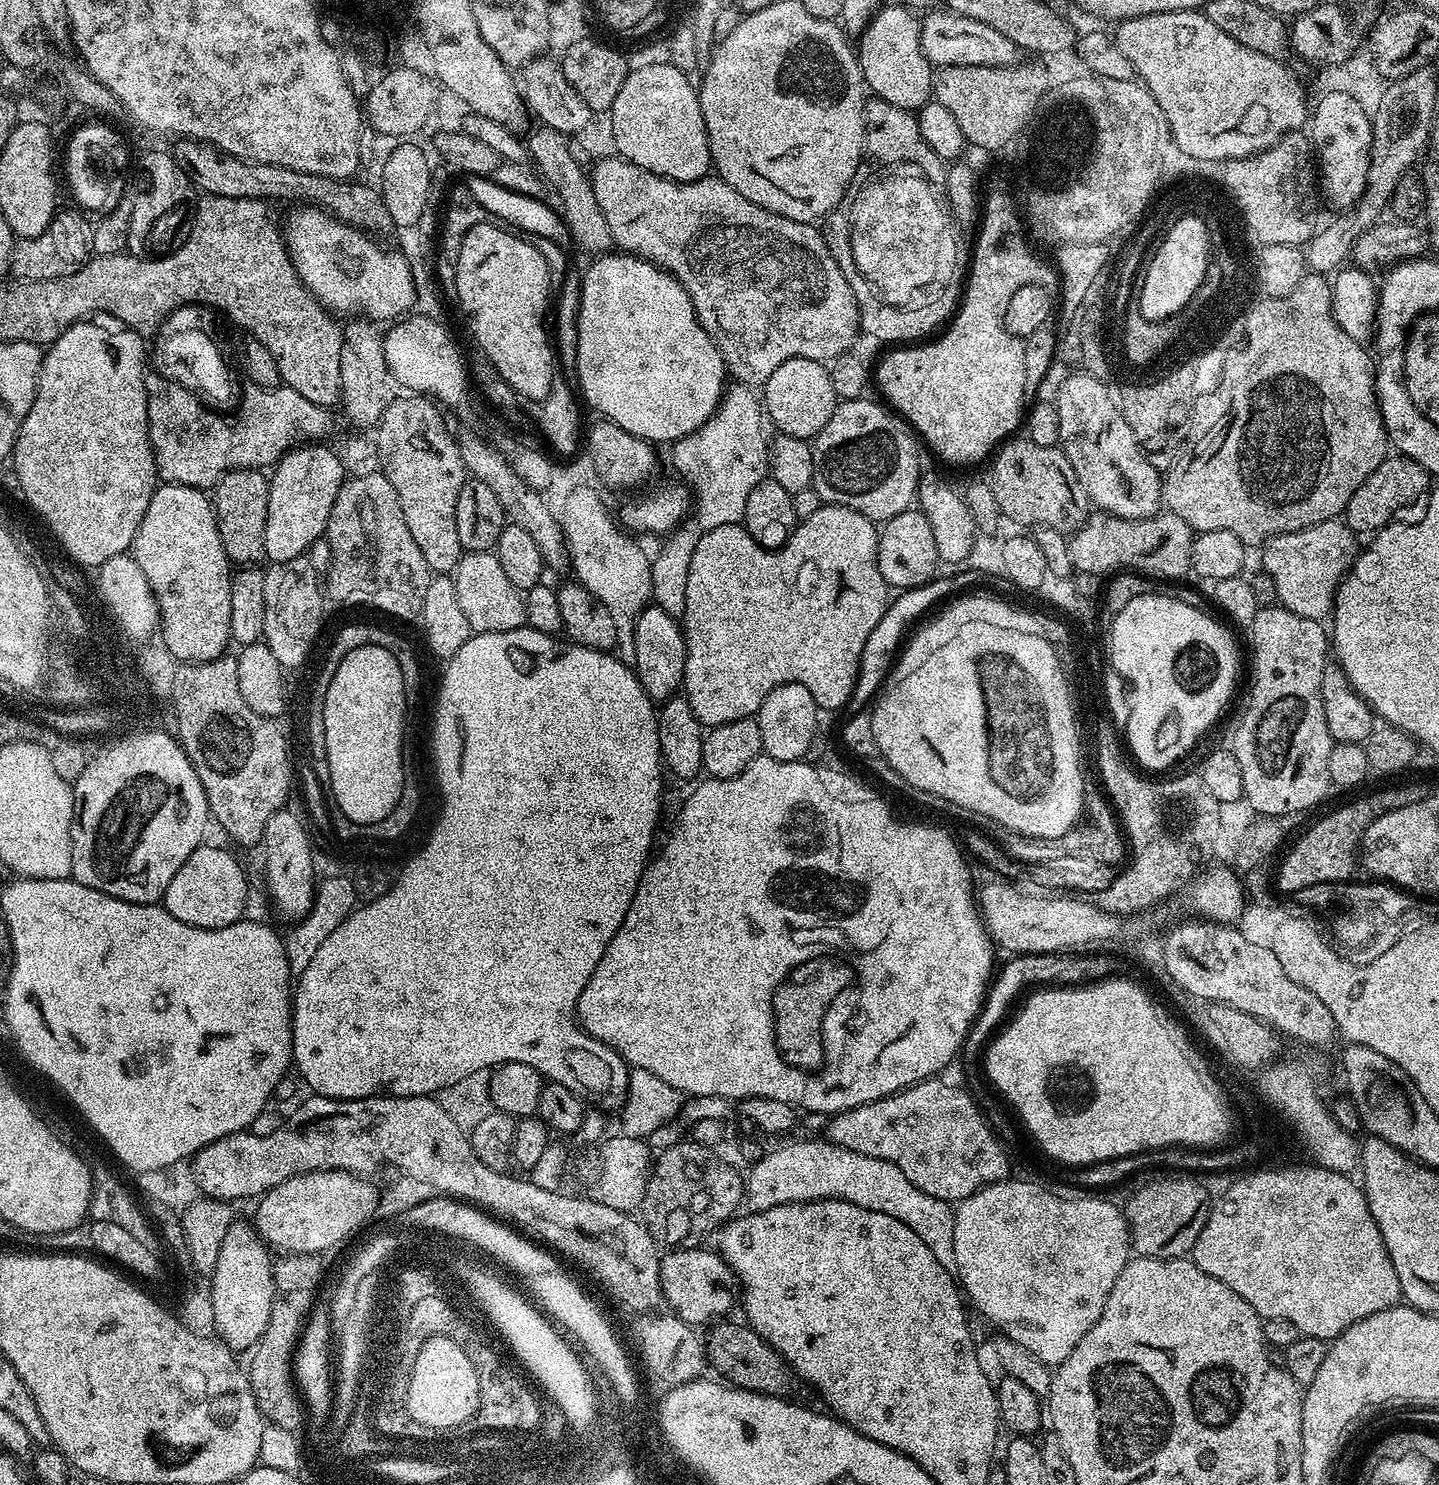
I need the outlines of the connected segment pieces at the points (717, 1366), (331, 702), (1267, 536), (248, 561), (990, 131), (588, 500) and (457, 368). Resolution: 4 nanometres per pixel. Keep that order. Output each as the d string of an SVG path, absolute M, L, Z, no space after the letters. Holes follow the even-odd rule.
M716 1322L711 1325L712 1333L706 1336L706 1360L717 1377L727 1383L745 1388L751 1392L761 1392L767 1396L779 1396L785 1400L795 1401L806 1385L793 1372L792 1367L785 1364L784 1359L773 1350L750 1326L739 1328L736 1324Z
M362 650L353 653L353 656L345 661L344 668L339 668L336 672L336 680L328 687L328 712L329 719L328 727L328 757L330 758L330 768L336 778L337 797L344 804L344 812L348 816L353 816L355 819L379 819L384 813L392 809L392 788L403 788L404 784L404 762L406 759L405 753L400 753L400 747L406 741L406 735L400 730L402 717L401 705L401 684L400 672L396 668L396 664L392 664L392 660L387 653L377 650Z
M1309 271L1290 294L1282 298L1260 298L1252 305L1242 320L1242 340L1250 342L1242 343L1260 346L1260 358L1272 362L1272 370L1264 370L1264 378L1270 378L1270 384L1264 386L1276 392L1262 392L1262 412L1250 420L1246 420L1244 412L1232 428L1222 452L1202 466L1200 462L1198 466L1194 464L1194 468L1202 470L1190 468L1176 474L1182 478L1170 478L1170 488L1162 488L1162 504L1190 525L1193 533L1230 530L1230 534L1238 534L1245 546L1260 546L1278 534L1337 519L1354 490L1358 490L1389 455L1390 441L1380 413L1380 399L1376 396L1373 353L1365 345L1354 342L1354 338L1349 338L1342 326L1338 326L1332 313L1332 286L1327 275ZM1194 484L1198 484L1198 488L1202 484L1202 490L1194 492L1188 488Z
M236 468L233 472L225 472L214 485L218 534L233 565L256 566L261 563L260 559L265 559L269 487L269 477L263 471L254 468Z
M946 66L936 68L932 77L932 95L950 114L954 114L969 145L982 150L1003 144L1028 120L1029 113L1045 89L1045 79L1033 67L1017 71L997 71L990 66Z
M576 488L564 500L564 509L558 512L560 531L564 533L566 556L570 568L576 571L575 579L590 590L614 618L618 655L625 664L635 665L634 626L638 614L649 607L653 599L651 586L652 561L635 544L633 537L608 513L604 500L592 488Z
M419 312L413 314L393 323L383 335L383 353L389 375L395 383L406 387L403 389L426 395L458 414L464 408L464 377L469 374L468 367L443 321Z

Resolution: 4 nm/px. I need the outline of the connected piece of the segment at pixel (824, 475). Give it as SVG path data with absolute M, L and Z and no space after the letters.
M868 399L840 400L830 422L826 422L819 436L815 437L812 444L814 454L812 487L816 489L823 503L846 506L850 510L858 510L858 514L862 514L870 521L883 522L913 507L912 499L914 501L917 499L922 469L920 456L916 453L918 440L911 427L883 403L875 404Z

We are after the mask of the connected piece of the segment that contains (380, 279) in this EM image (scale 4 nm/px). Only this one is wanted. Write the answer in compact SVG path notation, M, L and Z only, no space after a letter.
M321 207L293 208L296 209L289 214L288 221L283 221L282 224L284 243L288 246L292 265L300 280L325 308L340 318L367 318L373 322L381 322L380 320L392 322L403 317L409 311L407 308L410 306L412 308L417 303L415 280L403 251L391 252L388 248L379 248L367 231L336 219L331 212Z

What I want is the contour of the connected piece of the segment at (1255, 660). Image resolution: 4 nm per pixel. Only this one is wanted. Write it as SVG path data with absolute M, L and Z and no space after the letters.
M1279 606L1261 607L1260 613L1256 615L1252 623L1250 635L1252 635L1252 681L1249 682L1248 689L1244 692L1244 705L1240 708L1240 717L1236 720L1236 729L1233 730L1232 741L1230 741L1232 753L1238 758L1238 766L1242 766L1244 800L1253 808L1253 813L1262 816L1281 816L1295 812L1304 814L1307 813L1307 808L1314 807L1327 794L1328 788L1333 787L1330 778L1330 750L1334 741L1326 726L1326 710L1322 706L1322 674L1324 665L1330 660L1330 636L1321 621L1302 618Z

